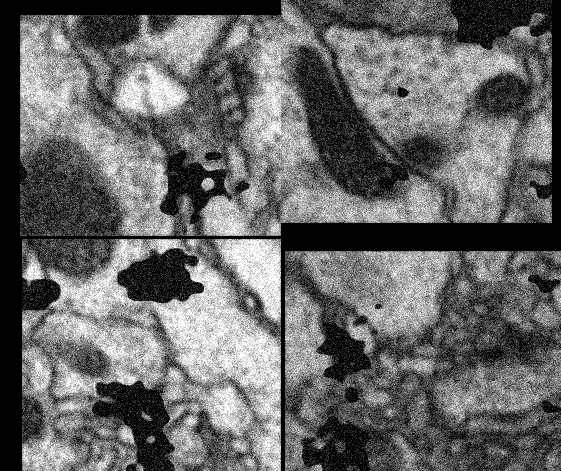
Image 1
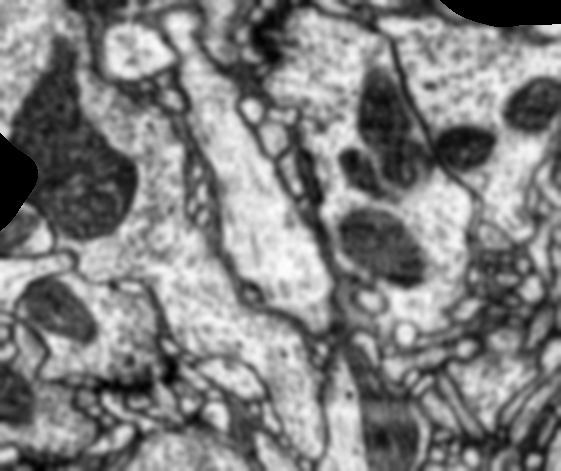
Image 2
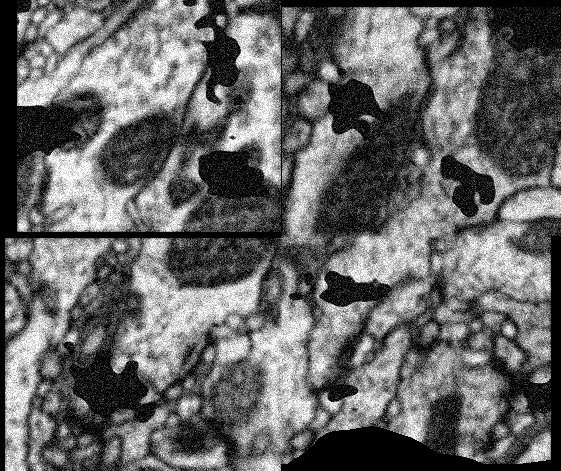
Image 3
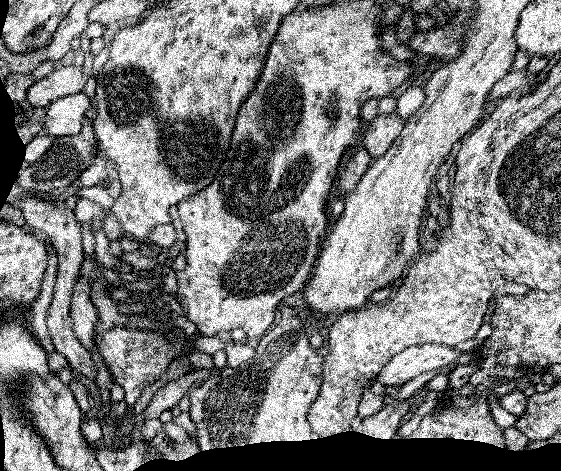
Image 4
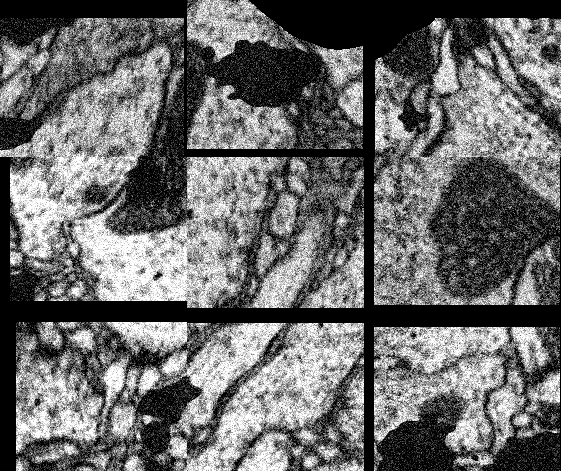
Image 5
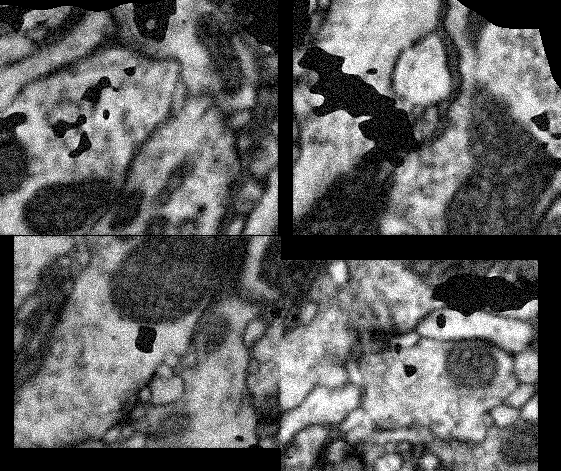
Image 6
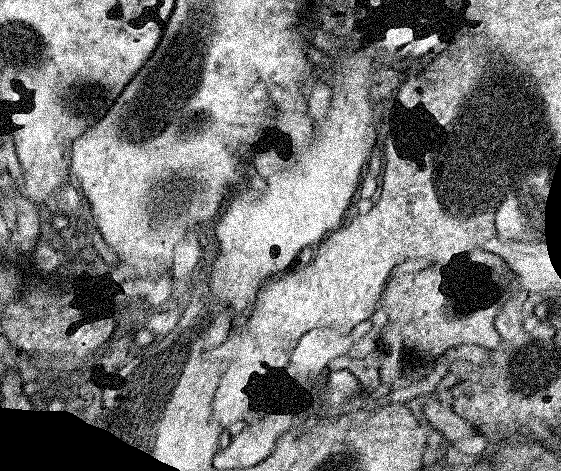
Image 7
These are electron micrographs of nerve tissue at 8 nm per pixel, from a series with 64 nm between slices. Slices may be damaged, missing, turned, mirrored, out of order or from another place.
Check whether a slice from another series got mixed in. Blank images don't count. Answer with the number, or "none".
none

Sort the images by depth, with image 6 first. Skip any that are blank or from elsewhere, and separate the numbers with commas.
6, 3, 4, 2, 7, 1, 5

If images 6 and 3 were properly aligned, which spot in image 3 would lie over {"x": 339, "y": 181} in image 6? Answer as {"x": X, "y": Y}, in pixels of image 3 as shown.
{"x": 384, "y": 102}

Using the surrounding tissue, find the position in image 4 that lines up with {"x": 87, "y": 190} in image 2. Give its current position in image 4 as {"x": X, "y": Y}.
{"x": 544, "y": 176}

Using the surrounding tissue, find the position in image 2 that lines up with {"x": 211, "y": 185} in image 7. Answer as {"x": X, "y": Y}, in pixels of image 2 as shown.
{"x": 335, "y": 231}

